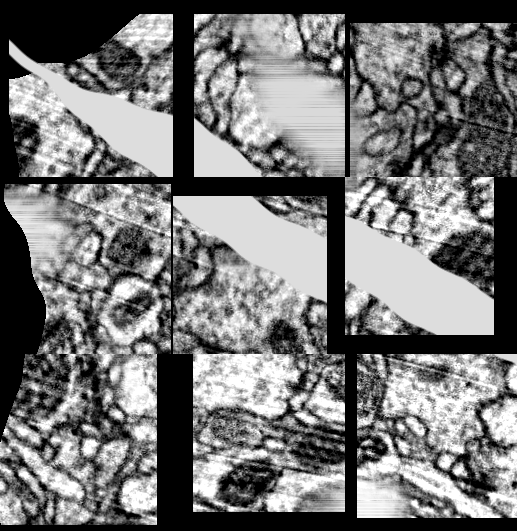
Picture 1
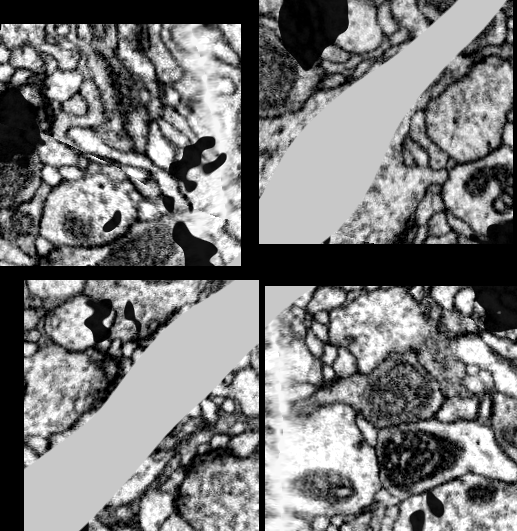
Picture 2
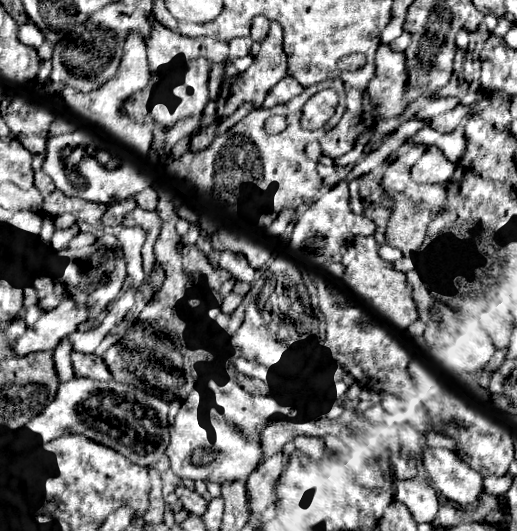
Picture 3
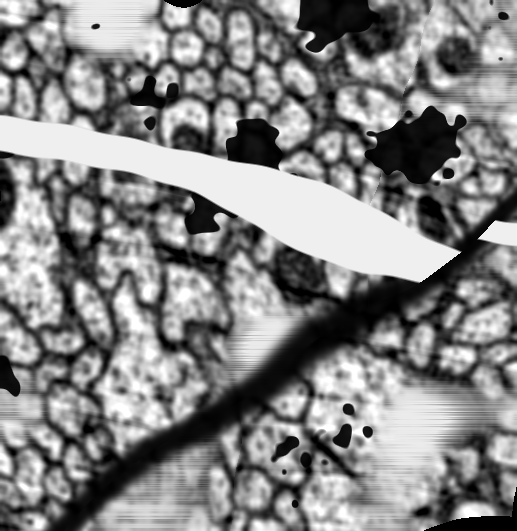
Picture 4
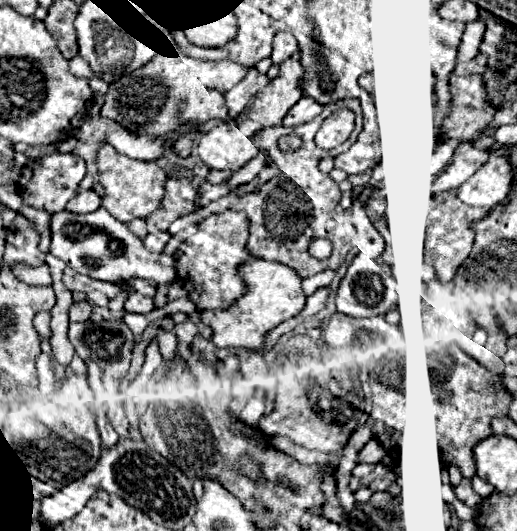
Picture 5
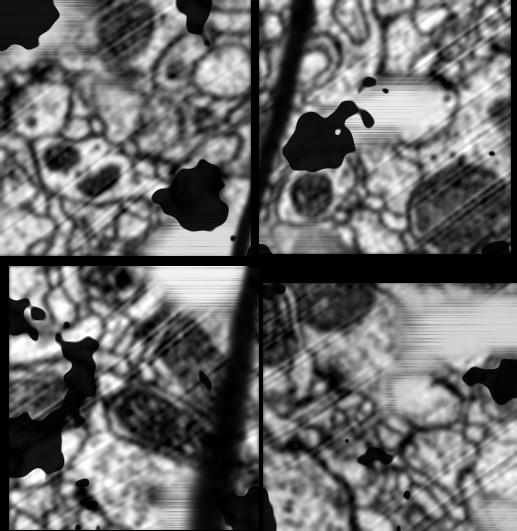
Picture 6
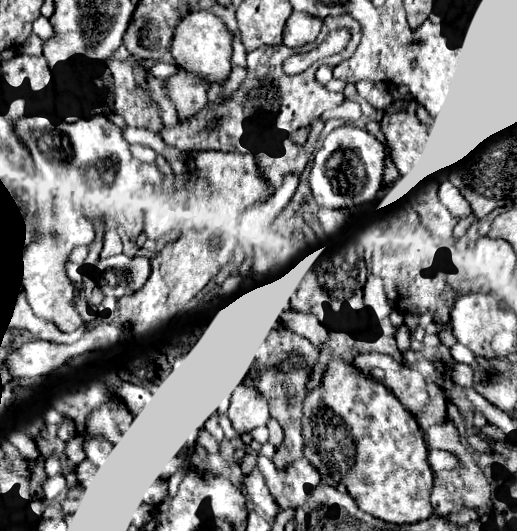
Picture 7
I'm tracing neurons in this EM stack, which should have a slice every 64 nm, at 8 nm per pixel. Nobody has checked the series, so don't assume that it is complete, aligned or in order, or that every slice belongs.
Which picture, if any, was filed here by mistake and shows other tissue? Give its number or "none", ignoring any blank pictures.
4

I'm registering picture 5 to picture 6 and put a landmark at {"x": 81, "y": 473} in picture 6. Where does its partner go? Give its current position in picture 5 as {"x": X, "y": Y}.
{"x": 83, "y": 530}

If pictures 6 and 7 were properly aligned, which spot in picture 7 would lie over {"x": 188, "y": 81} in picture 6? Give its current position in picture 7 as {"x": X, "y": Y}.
{"x": 161, "y": 49}

